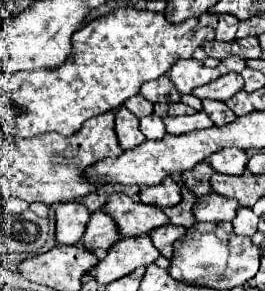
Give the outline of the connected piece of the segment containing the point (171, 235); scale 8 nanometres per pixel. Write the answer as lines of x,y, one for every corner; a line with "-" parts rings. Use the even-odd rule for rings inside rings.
162,225
162,227
152,229
152,231
148,233
148,237
152,239
152,243
154,243
154,247
160,251
160,255
164,255
166,259
170,259
170,257
172,257
172,251
174,251
172,243
174,243
176,239
180,239
184,233
186,233
184,227

